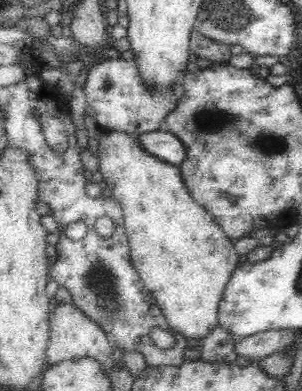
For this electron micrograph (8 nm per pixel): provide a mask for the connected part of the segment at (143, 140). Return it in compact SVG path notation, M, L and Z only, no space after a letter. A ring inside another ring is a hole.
M169 131L139 134L136 140L142 150L166 163L178 166L186 157L185 146Z

